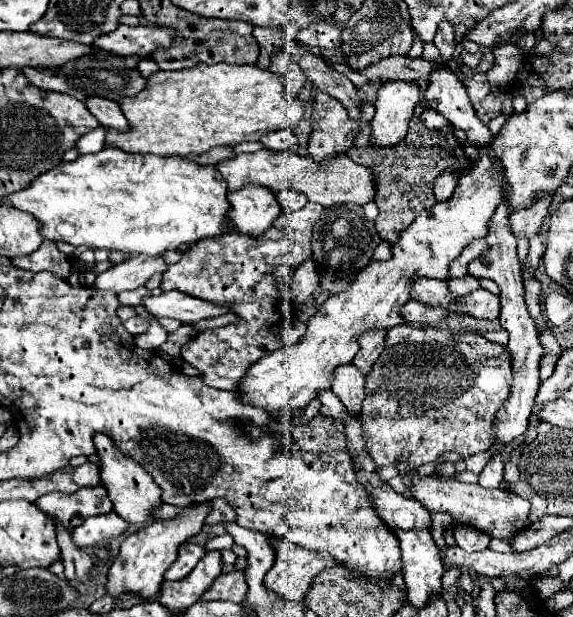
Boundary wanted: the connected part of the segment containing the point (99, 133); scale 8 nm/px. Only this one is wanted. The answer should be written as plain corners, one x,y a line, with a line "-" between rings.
99,125
97,128
91,130
91,133
83,135
77,141
77,145
79,145
81,151
99,151
99,149
103,149
105,145
105,127

